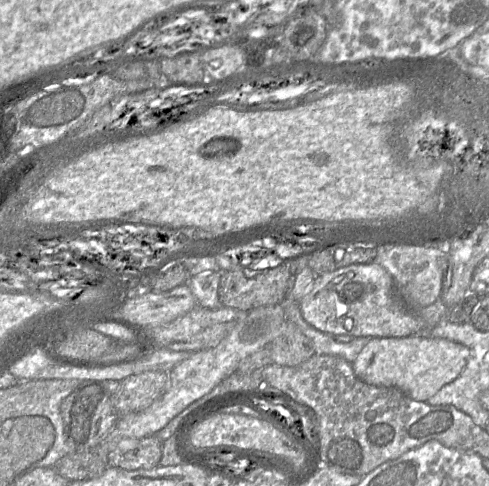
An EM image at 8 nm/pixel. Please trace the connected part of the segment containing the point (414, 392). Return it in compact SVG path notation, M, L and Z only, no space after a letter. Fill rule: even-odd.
M430 335L375 337L352 363L355 375L369 385L395 387L415 401L427 402L464 370L470 350L457 342Z

